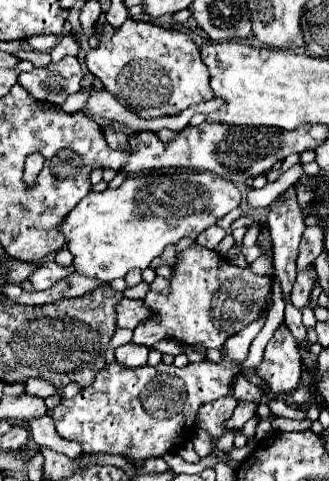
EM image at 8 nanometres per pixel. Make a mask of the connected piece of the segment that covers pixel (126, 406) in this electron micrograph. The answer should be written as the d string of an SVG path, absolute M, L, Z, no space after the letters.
M272 292L268 294L266 308L260 312L260 316L254 322L250 322L242 332L238 332L236 336L230 336L224 342L222 358L216 364L208 362L208 360L202 360L200 364L188 364L184 368L158 364L158 366L146 366L146 368L130 370L130 368L122 368L118 362L114 362L114 364L102 368L102 372L98 372L98 376L94 378L94 384L90 384L90 388L80 390L70 400L62 398L60 406L56 406L52 412L48 412L54 418L56 432L64 440L78 442L84 452L126 454L130 458L150 458L150 456L164 456L166 452L178 448L192 434L198 408L202 404L214 402L216 398L222 398L230 392L230 384L232 384L234 376L238 374L240 364L246 360L252 340L262 330L270 306L272 306Z

